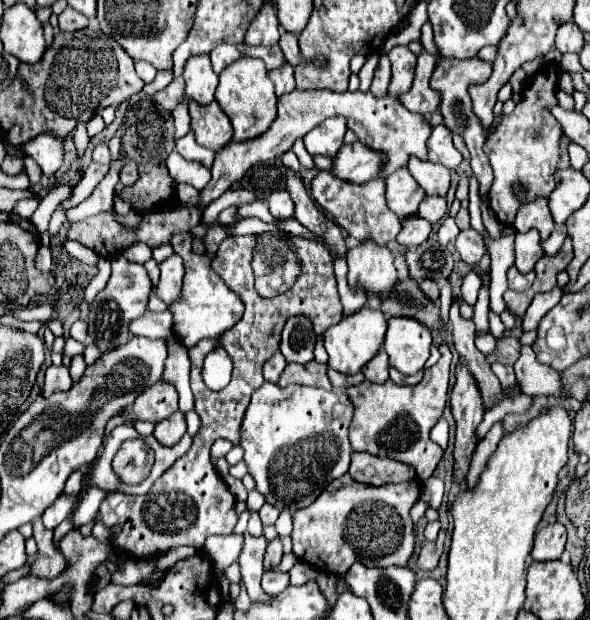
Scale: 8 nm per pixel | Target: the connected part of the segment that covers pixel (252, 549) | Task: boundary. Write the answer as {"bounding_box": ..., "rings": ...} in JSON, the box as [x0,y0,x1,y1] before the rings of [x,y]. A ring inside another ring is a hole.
{"bounding_box":[239,533,273,603],"rings":[[[245,533],[245,545],[239,555],[239,565],[241,565],[241,575],[243,583],[247,587],[247,595],[251,597],[253,603],[267,603],[267,599],[273,599],[273,595],[267,595],[261,589],[261,575],[263,575],[263,555],[267,549],[267,539],[265,537],[251,537]]]}

